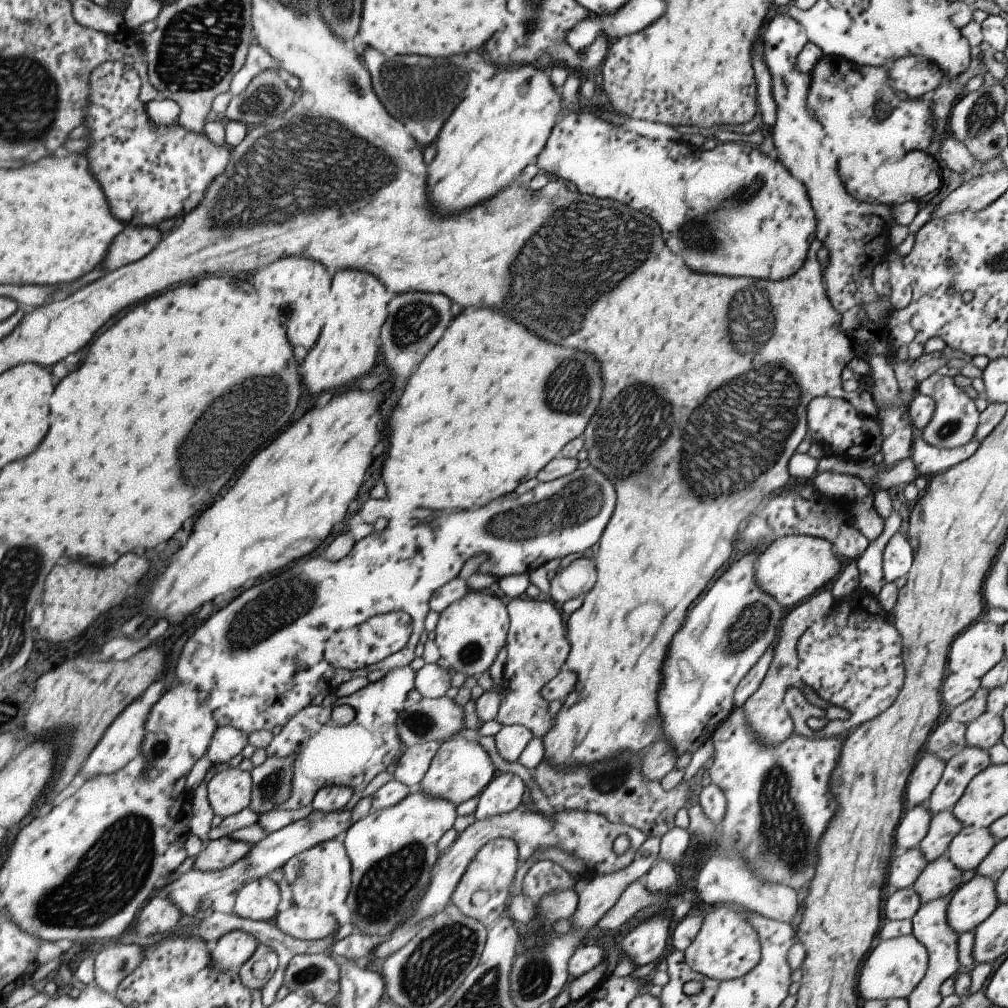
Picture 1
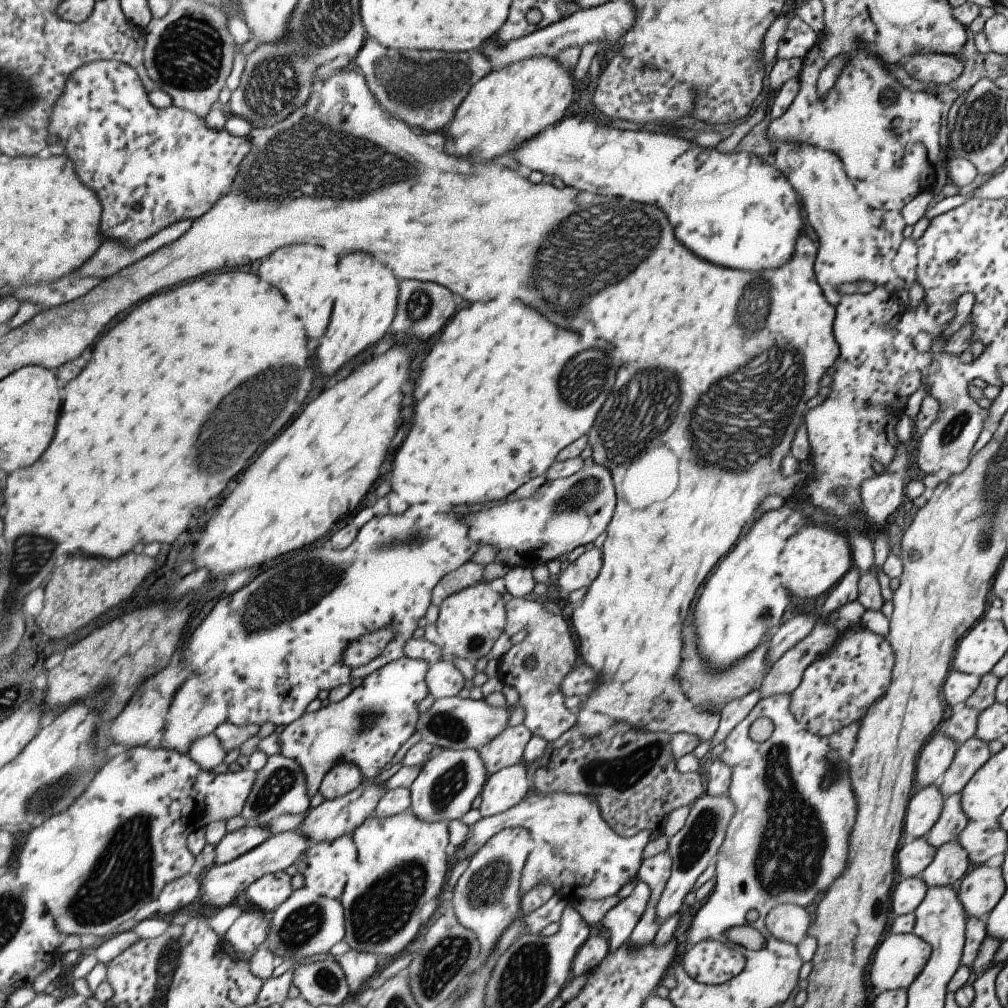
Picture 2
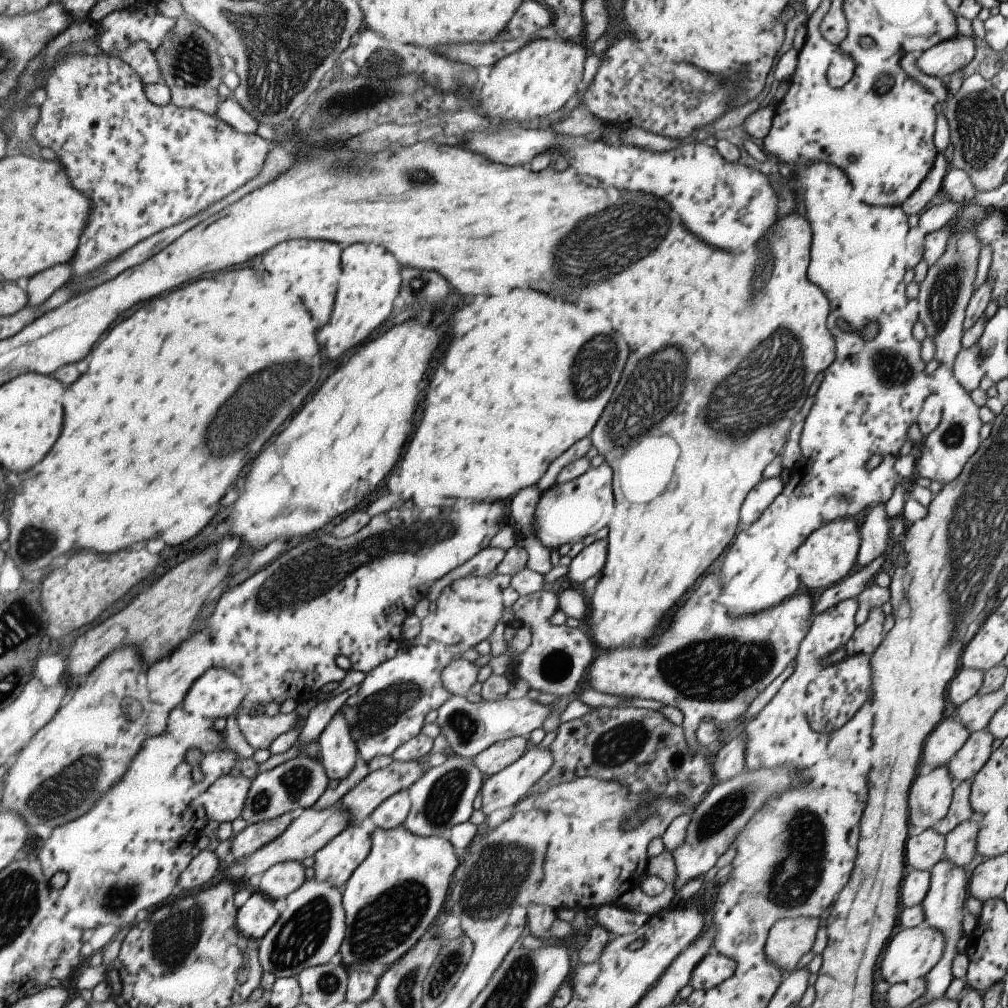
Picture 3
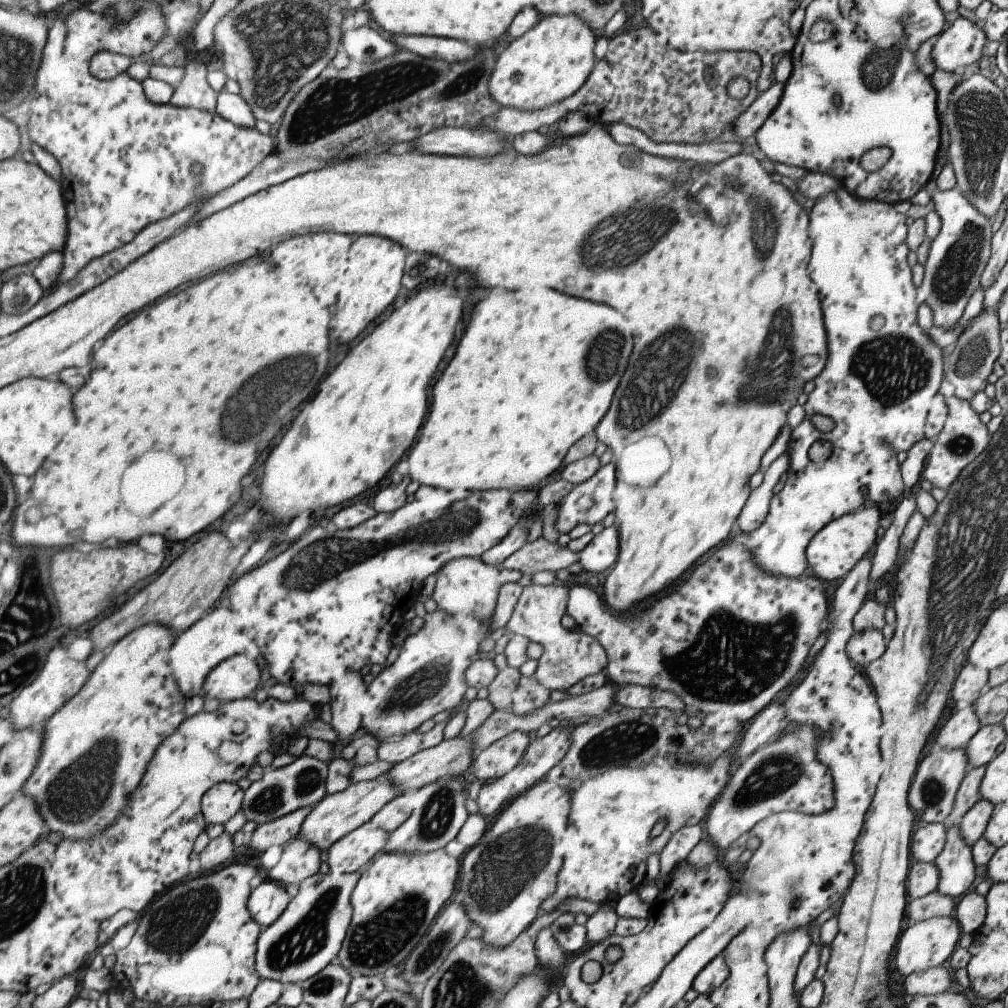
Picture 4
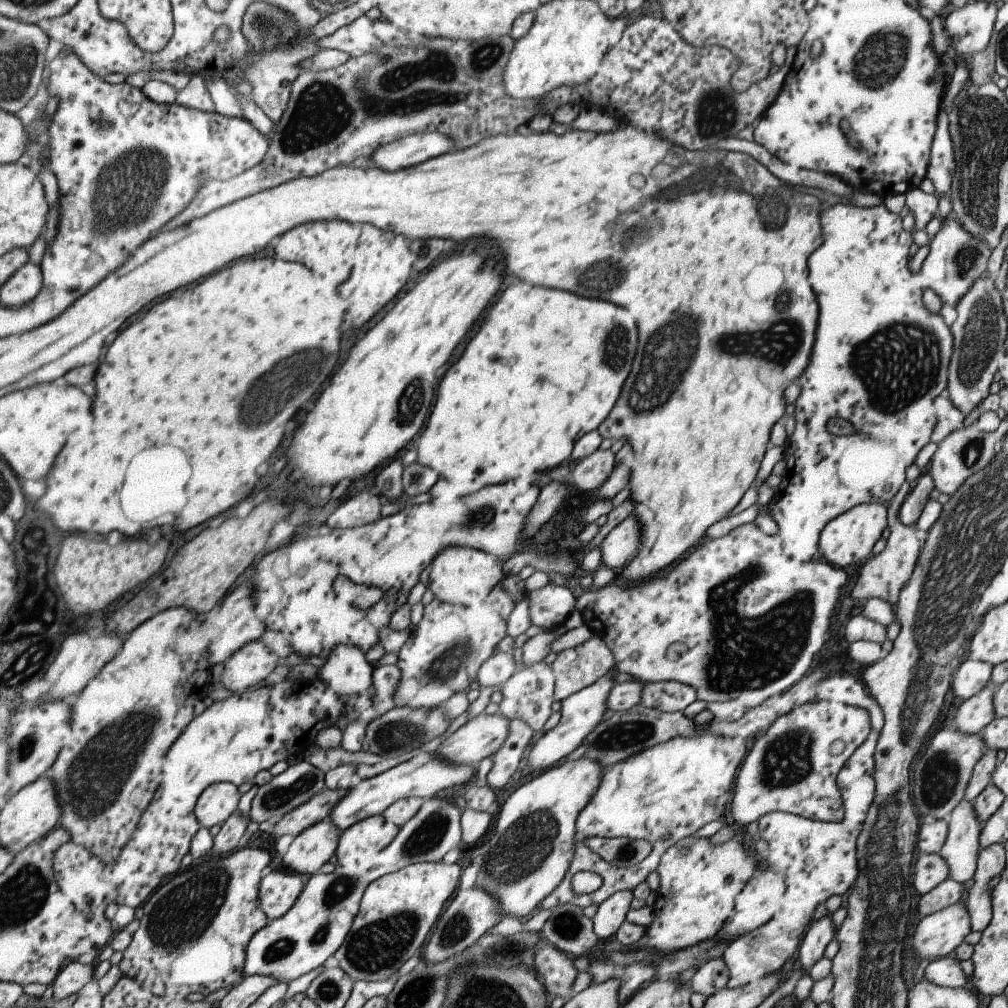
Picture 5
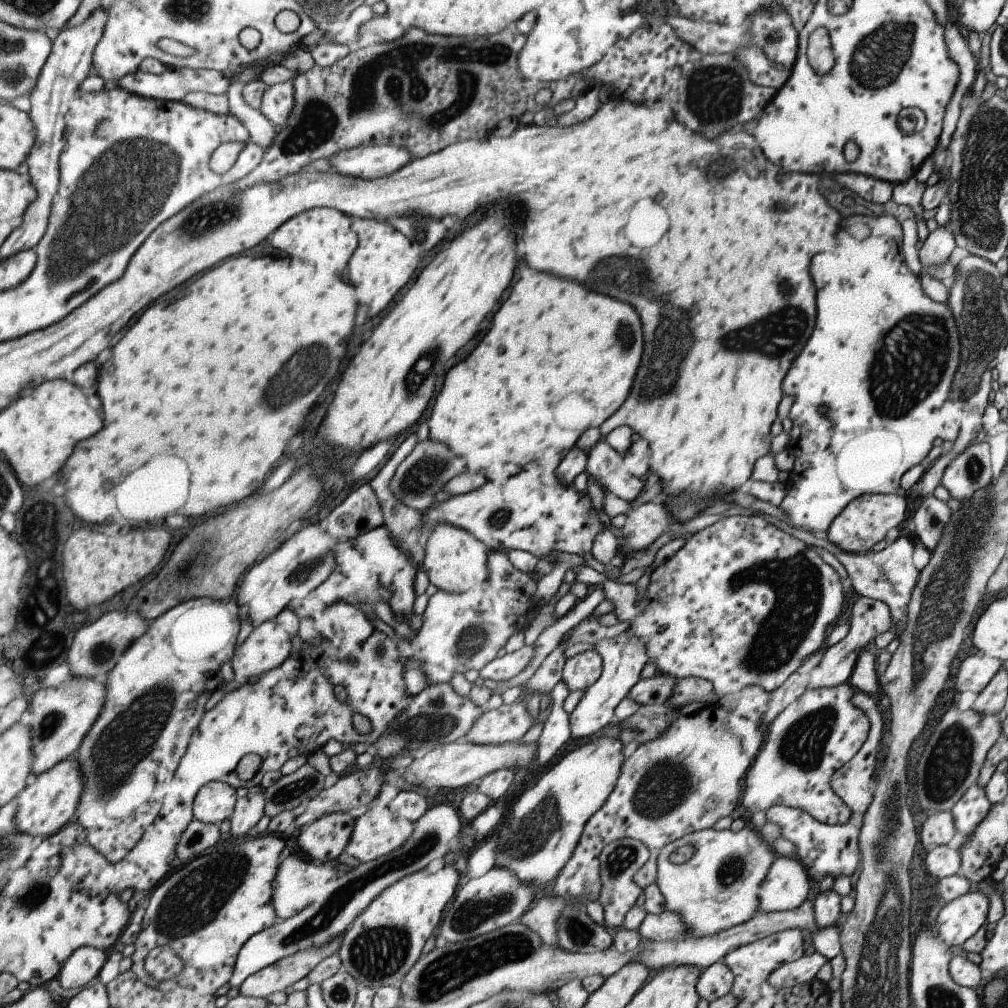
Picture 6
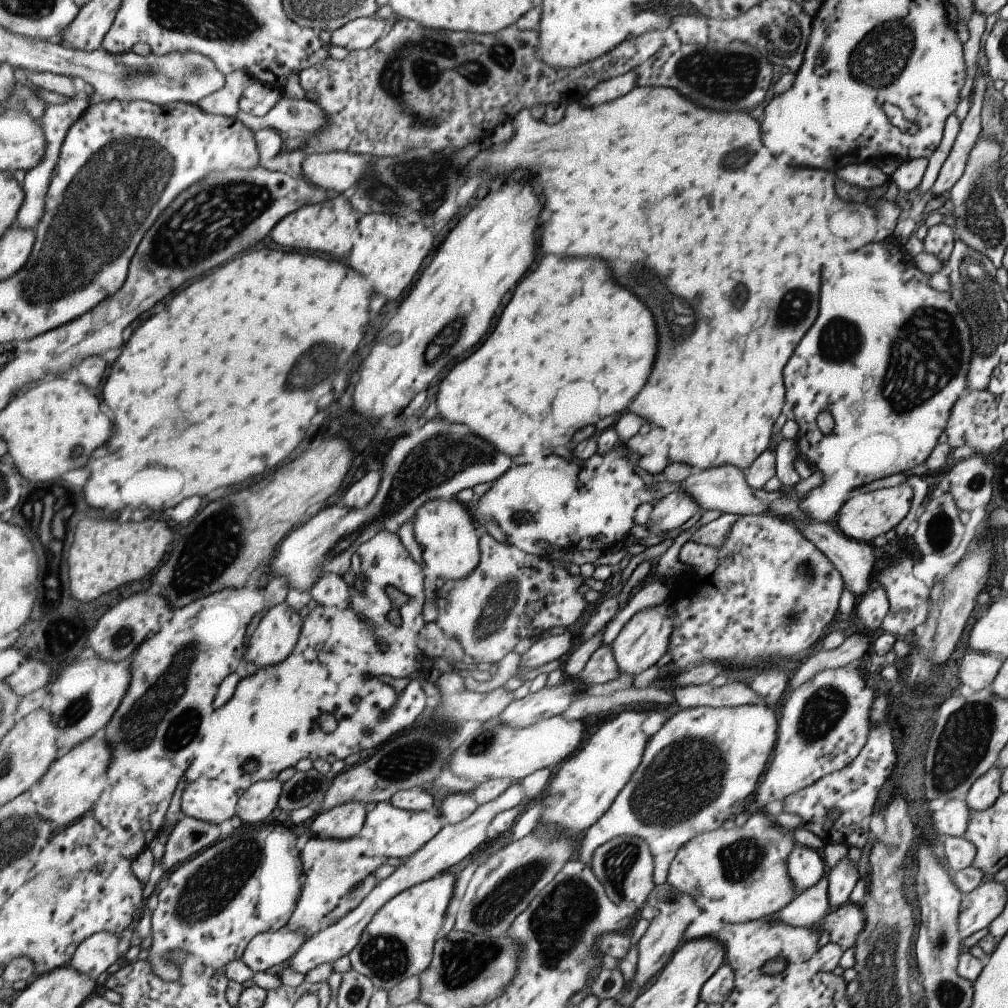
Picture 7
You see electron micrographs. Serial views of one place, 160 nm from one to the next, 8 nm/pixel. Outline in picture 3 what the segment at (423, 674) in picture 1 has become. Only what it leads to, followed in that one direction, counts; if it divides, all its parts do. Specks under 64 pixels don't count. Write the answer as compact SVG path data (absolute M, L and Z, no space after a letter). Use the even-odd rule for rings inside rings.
M452 659L441 670L441 686L451 695L464 696L476 682L479 669L473 662Z

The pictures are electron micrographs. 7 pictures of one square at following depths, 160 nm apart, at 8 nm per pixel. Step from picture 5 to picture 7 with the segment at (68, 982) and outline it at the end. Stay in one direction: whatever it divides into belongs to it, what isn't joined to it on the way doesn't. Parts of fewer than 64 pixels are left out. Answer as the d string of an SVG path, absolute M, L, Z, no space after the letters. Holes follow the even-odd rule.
M103 931L89 937L77 949L71 965L83 974L99 978L103 972L112 972L116 968L119 957L119 935Z

